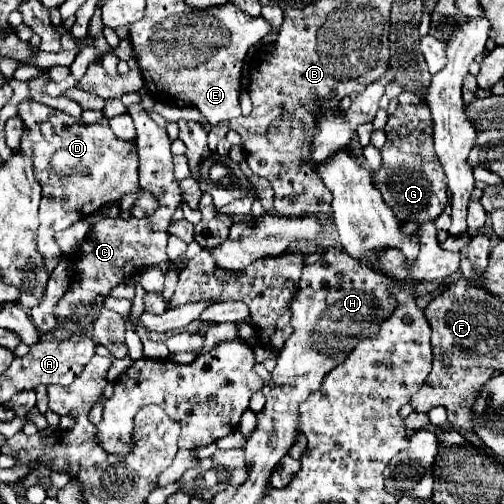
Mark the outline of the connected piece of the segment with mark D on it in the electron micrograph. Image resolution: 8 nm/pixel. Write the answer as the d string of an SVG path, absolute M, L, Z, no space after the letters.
M27 99L19 105L19 115L25 123L25 132L19 149L21 149L23 155L33 159L35 177L42 186L42 199L39 206L39 221L41 223L39 223L35 240L49 271L55 269L55 265L61 257L61 249L53 238L54 232L63 231L69 225L77 223L81 220L81 215L91 215L99 207L115 203L121 197L125 197L127 193L139 193L133 209L129 211L133 217L143 217L149 209L153 209L153 205L157 205L157 201L153 201L153 197L149 197L139 187L139 181L137 181L137 145L135 145L135 141L117 139L113 135L113 131L109 129L107 119L99 119L97 123L85 124L62 111L51 109L43 103L37 103L33 99Z

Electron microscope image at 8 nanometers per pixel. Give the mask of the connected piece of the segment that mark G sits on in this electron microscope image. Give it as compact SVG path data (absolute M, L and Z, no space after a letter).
M421 103L395 109L395 113L389 115L385 133L387 141L379 149L383 165L373 173L375 187L385 189L383 193L391 193L383 195L383 199L401 223L413 221L421 225L437 219L443 213L449 197L445 173L437 161L437 155L433 153L433 119L429 107Z

